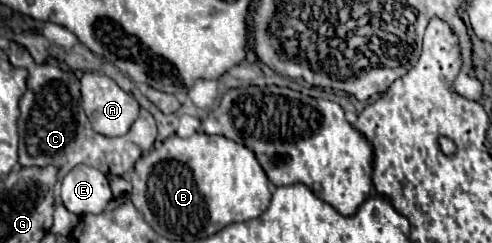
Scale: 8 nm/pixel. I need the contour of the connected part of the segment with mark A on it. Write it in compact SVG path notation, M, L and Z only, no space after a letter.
M86 72L80 78L80 84L82 84L82 106L84 106L84 112L88 114L88 118L92 120L92 128L104 136L126 134L128 128L132 126L132 122L140 114L140 104L130 94L126 94L112 78L104 76L100 72Z

